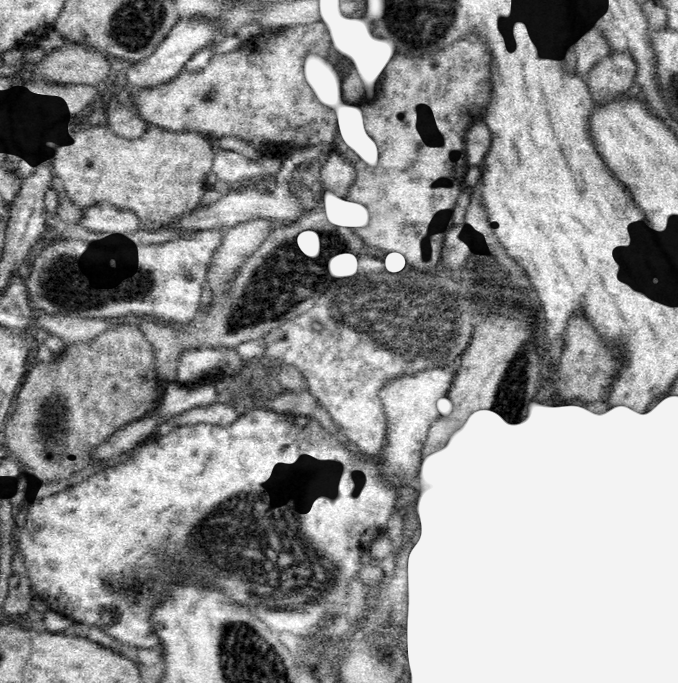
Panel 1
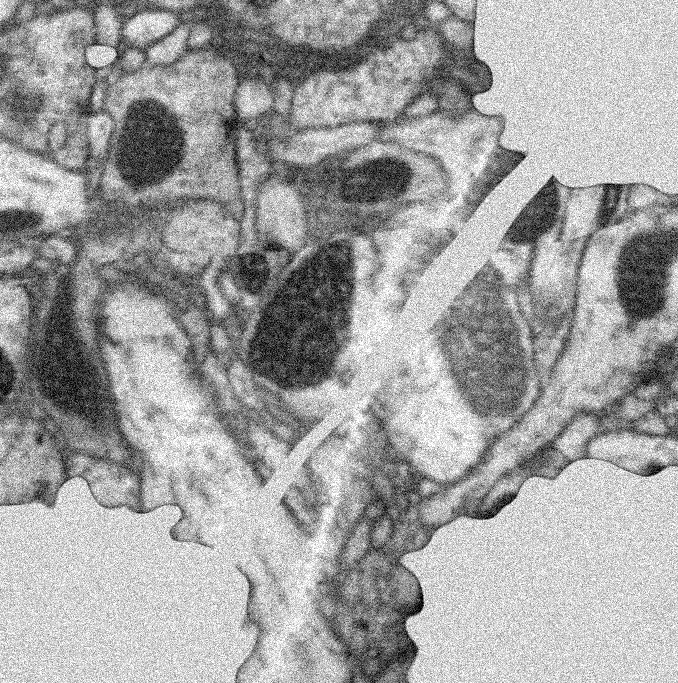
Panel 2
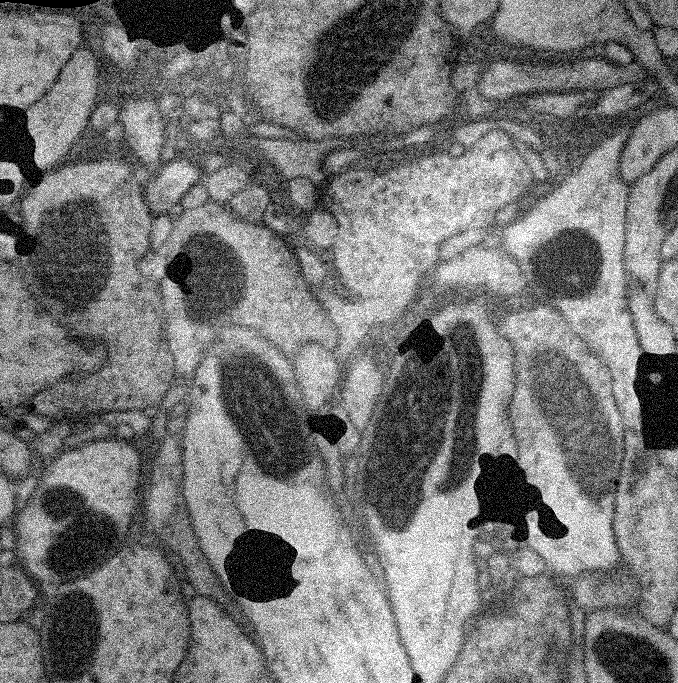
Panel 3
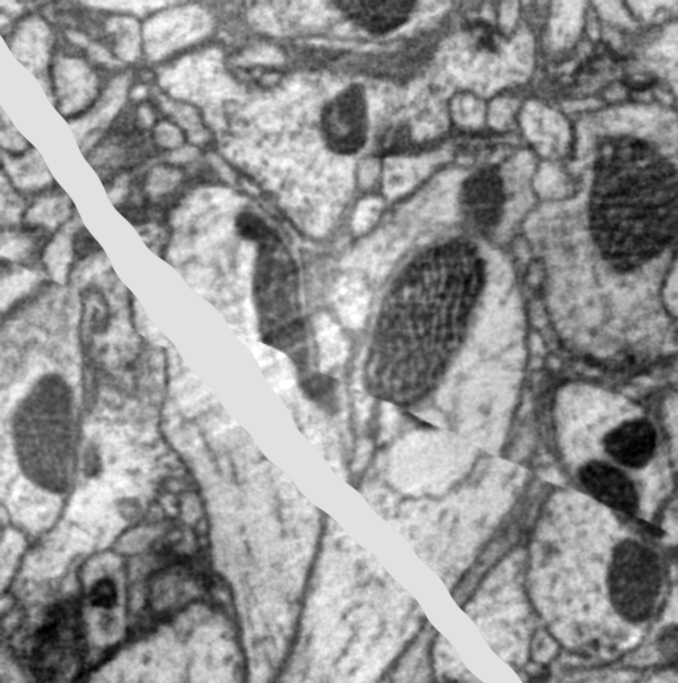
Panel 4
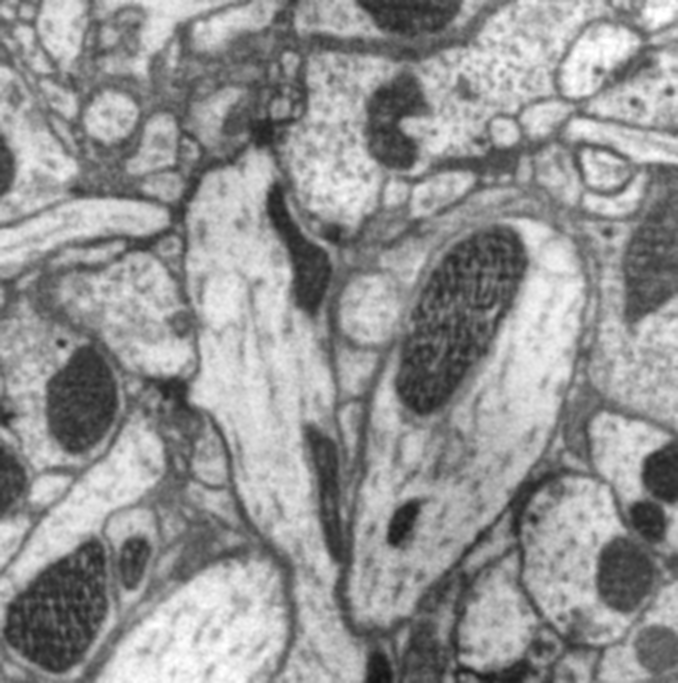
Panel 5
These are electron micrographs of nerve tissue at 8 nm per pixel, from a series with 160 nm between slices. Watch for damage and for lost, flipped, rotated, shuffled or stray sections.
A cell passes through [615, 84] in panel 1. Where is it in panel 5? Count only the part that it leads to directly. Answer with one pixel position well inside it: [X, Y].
[110, 117]

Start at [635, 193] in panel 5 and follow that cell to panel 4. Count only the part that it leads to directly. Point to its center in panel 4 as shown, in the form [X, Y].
[552, 184]

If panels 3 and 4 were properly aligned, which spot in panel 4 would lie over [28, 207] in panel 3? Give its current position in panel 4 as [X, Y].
[671, 140]

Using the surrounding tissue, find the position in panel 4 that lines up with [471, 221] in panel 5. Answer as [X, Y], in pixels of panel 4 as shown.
[427, 211]

